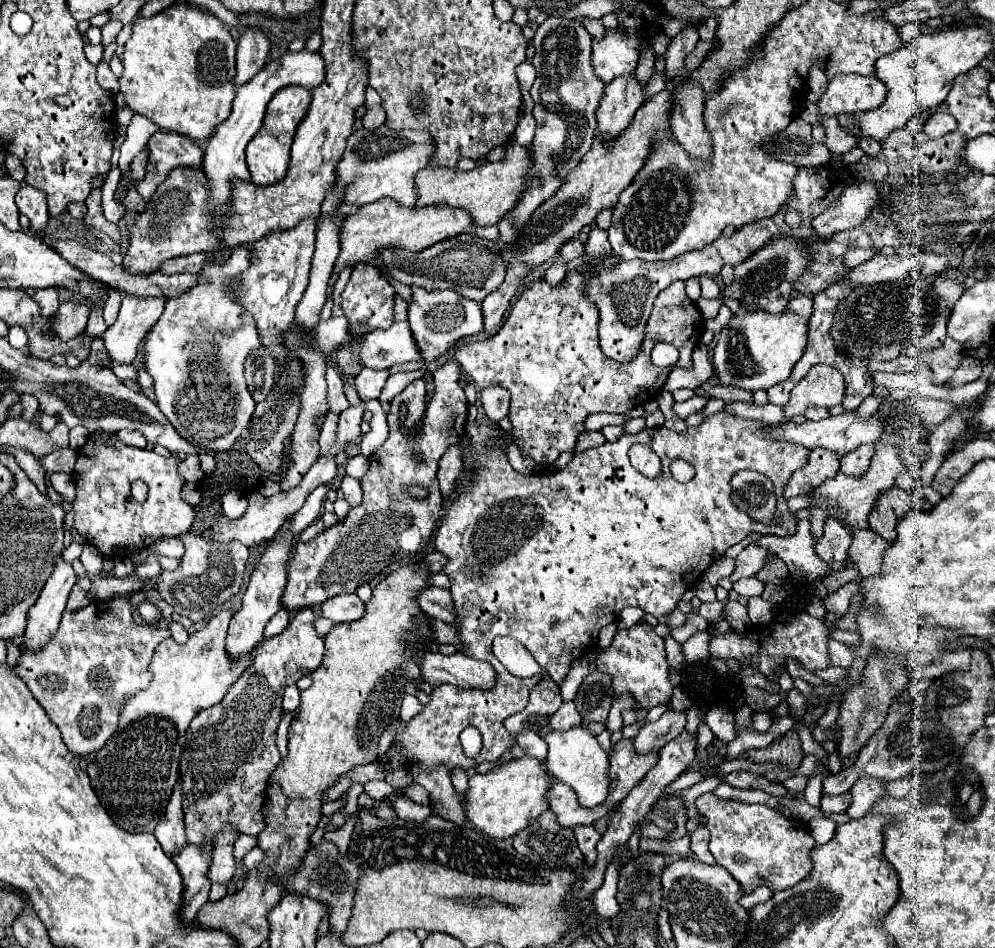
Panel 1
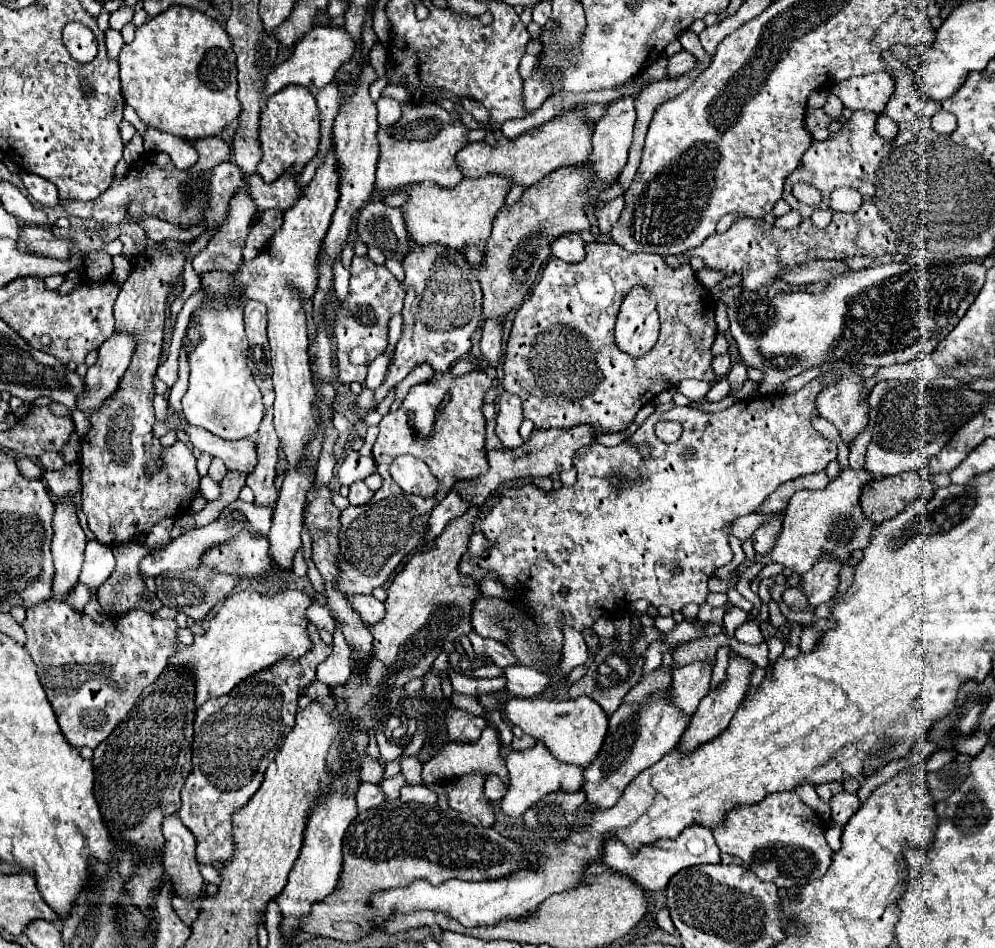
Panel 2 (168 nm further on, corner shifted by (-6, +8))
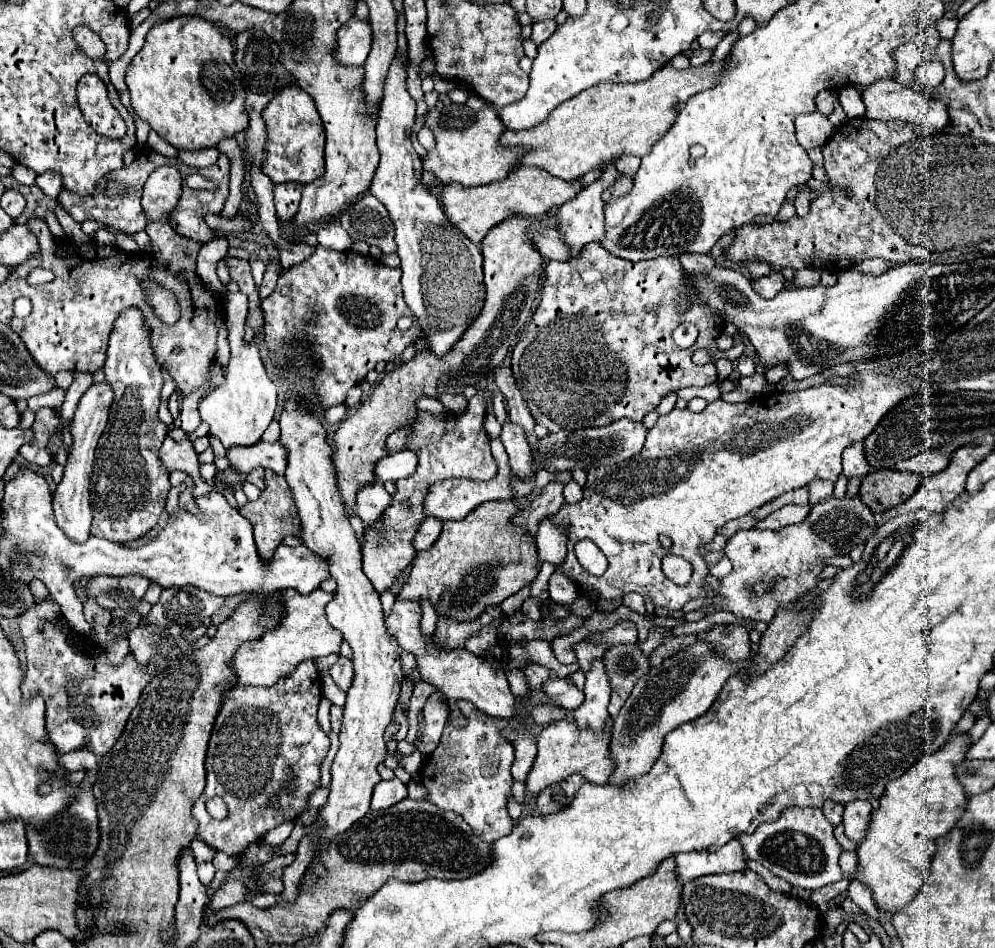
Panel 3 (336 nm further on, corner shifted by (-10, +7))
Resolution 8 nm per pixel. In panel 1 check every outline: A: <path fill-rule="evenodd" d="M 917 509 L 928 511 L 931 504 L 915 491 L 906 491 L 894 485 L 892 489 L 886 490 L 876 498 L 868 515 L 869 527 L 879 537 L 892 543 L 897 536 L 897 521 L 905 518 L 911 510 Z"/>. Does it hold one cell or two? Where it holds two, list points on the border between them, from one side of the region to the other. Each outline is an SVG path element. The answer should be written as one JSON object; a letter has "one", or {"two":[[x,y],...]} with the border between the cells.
{"A":"one"}

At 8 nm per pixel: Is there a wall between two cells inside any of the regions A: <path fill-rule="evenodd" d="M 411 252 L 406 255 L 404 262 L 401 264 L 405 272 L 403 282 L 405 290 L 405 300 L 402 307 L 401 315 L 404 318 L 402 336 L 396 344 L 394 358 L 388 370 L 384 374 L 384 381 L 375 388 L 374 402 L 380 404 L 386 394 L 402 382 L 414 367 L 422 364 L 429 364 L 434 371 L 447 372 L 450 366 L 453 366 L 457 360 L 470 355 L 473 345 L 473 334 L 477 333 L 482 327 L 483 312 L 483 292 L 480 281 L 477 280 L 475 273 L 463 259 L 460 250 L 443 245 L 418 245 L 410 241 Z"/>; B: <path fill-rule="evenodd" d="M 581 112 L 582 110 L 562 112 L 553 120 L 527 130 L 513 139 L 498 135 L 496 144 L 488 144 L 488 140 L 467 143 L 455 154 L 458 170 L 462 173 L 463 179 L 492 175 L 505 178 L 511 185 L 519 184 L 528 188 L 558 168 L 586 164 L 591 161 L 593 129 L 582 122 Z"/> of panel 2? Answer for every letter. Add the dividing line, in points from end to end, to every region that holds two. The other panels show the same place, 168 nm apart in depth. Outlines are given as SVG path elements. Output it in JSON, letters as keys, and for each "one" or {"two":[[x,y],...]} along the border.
{"A":"one","B":"one"}

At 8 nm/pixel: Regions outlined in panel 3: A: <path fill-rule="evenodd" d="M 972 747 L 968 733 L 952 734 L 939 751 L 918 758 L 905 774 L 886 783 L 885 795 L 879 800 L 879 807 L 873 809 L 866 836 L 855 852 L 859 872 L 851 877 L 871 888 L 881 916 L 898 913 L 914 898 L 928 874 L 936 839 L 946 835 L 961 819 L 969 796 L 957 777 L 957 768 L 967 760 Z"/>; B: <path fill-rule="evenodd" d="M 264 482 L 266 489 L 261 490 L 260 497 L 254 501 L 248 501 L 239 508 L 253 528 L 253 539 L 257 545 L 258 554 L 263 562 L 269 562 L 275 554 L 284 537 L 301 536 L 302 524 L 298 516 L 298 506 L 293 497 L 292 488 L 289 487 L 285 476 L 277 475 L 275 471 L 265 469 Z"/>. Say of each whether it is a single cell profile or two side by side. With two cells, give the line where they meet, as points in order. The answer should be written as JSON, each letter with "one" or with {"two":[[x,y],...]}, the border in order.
{"A":"one","B":"one"}

